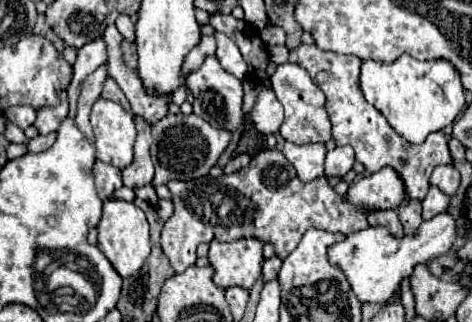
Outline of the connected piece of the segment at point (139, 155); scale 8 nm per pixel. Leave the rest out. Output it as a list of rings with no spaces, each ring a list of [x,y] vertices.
[[[136,117],[136,147],[134,147],[134,161],[122,169],[122,181],[126,187],[142,187],[150,185],[154,177],[154,165],[150,159],[150,125]]]

